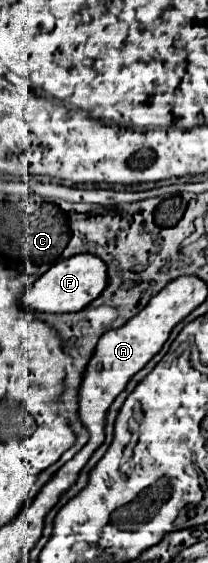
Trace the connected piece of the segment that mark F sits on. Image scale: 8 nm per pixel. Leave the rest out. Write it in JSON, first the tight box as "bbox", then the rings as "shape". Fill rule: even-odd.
{"bbox":[21,253,107,313],"shape":[[[81,253],[69,259],[55,263],[47,273],[43,273],[21,297],[21,305],[43,311],[43,313],[75,313],[87,307],[107,285],[107,267],[105,263],[91,255]]]}

